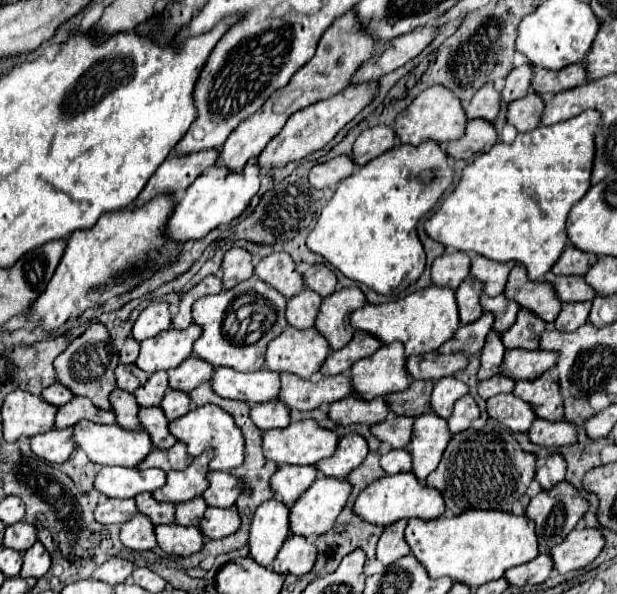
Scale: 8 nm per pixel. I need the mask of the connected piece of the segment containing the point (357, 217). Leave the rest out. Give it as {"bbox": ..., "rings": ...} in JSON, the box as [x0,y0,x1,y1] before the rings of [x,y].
{"bbox":[306,142,450,296],"rings":[[[422,142],[420,146],[396,146],[386,154],[374,158],[372,162],[364,164],[360,170],[338,184],[332,200],[322,208],[320,218],[306,240],[306,246],[314,254],[326,258],[326,262],[340,270],[346,278],[366,284],[378,294],[398,296],[424,272],[426,256],[416,234],[416,224],[438,204],[450,182],[450,160],[436,142]]]}

